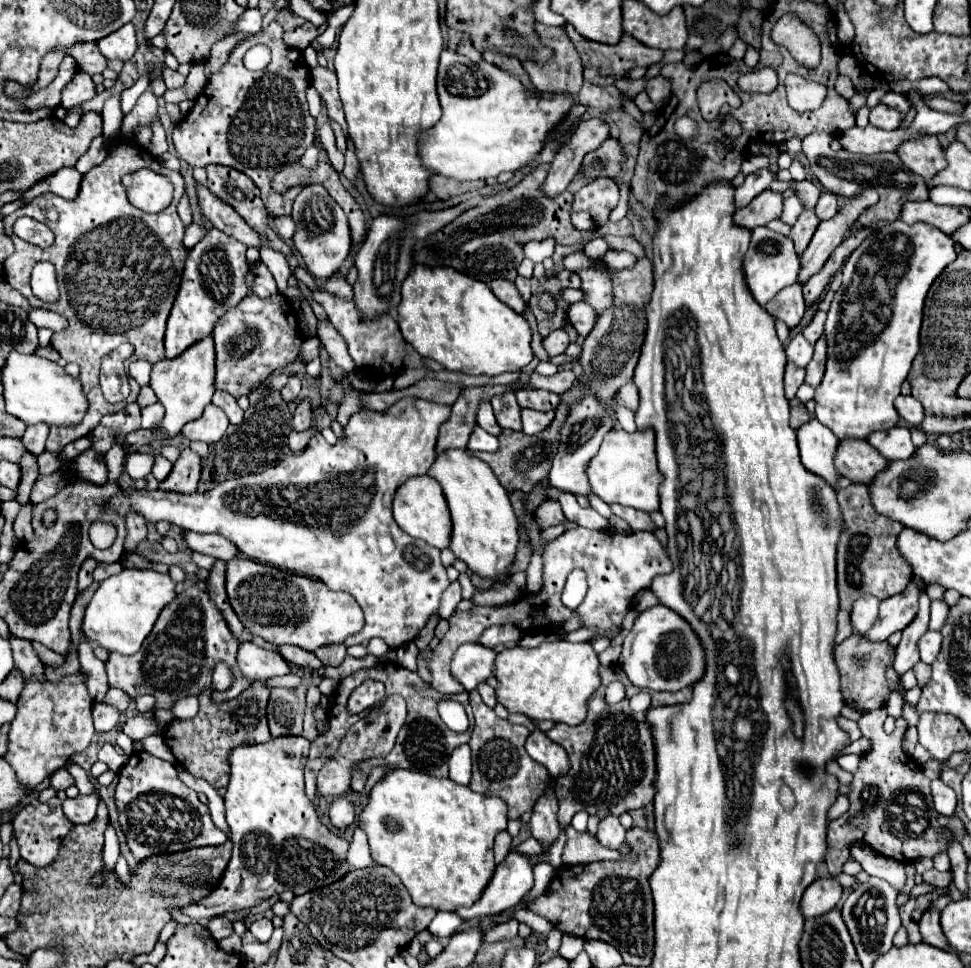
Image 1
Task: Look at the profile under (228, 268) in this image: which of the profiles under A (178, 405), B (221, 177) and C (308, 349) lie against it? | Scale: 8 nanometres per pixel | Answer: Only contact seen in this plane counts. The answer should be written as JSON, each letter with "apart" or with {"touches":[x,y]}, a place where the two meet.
{"A":{"touches":[187,347]},"B":"apart","C":"apart"}

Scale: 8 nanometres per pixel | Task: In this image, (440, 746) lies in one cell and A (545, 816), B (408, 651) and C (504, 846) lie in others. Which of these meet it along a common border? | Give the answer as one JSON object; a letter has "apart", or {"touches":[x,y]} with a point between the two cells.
{"A":"apart","B":{"touches":[406,668]},"C":"apart"}

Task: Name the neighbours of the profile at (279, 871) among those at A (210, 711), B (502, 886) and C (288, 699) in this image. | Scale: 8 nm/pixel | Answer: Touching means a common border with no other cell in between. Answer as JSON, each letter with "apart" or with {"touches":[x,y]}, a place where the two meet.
{"A":{"touches":[229,763]},"B":"apart","C":{"touches":[286,735]}}

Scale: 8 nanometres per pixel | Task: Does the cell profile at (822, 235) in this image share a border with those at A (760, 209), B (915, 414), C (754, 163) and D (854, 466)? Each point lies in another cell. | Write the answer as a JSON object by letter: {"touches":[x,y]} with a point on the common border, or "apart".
{"A":"apart","B":"apart","C":"apart","D":"apart"}

